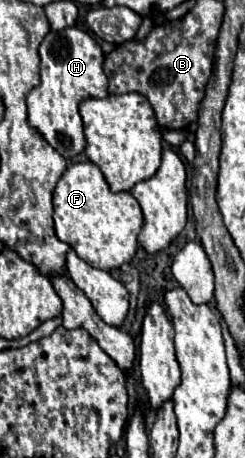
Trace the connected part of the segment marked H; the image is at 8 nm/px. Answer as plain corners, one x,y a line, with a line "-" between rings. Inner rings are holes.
69,27
61,33
51,31
41,47
41,85
27,95
29,125
43,135
43,139
67,161
85,151
83,123
79,115
79,103
97,97
107,97
107,77
103,73
103,51
95,39
83,29

